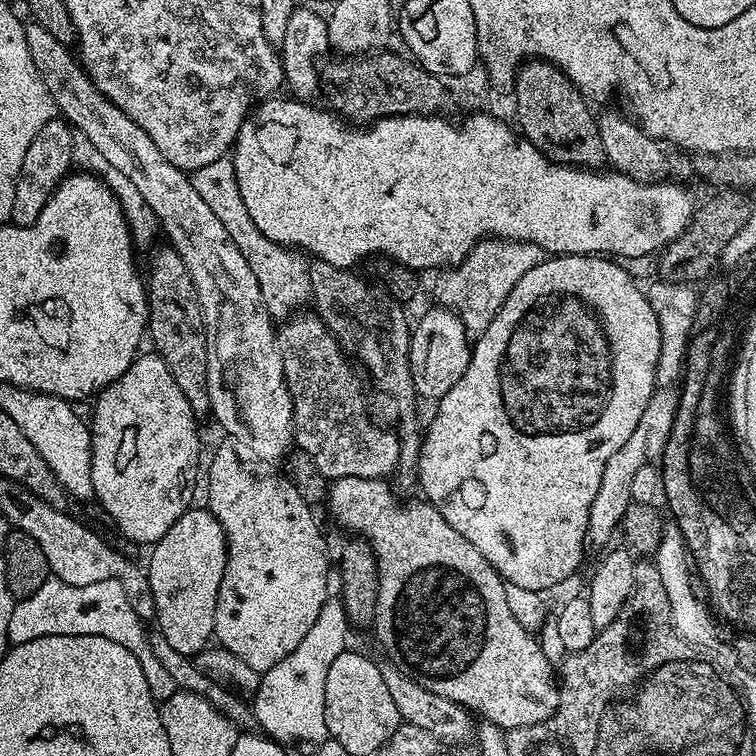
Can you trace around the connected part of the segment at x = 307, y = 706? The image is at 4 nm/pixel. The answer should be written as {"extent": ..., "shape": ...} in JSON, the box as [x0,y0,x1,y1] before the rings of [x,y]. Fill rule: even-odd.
{"extent":[250,598,349,746],"shape":[[[330,598],[322,606],[318,613],[318,619],[310,631],[298,642],[298,647],[290,650],[278,666],[270,666],[270,670],[262,673],[258,690],[251,697],[250,707],[256,718],[259,731],[277,742],[289,742],[288,740],[301,740],[304,744],[319,746],[324,740],[329,739],[328,727],[326,726],[326,673],[338,654],[342,654],[349,647],[348,615],[344,609],[344,603],[339,598]]]}

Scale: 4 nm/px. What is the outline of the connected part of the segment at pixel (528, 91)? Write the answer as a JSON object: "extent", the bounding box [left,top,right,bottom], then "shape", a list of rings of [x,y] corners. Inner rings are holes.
{"extent":[515,59,605,170],"shape":[[[529,59],[517,71],[515,92],[519,131],[543,156],[556,164],[570,164],[574,168],[596,170],[605,163],[597,117],[588,109],[585,93],[569,80],[564,71],[555,68],[548,60]]]}

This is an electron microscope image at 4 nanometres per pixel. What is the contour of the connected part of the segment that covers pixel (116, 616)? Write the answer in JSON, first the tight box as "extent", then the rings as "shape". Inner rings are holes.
{"extent":[9,578,174,702],"shape":[[[55,578],[43,584],[34,594],[17,599],[10,614],[9,645],[34,642],[34,638],[46,638],[54,634],[73,636],[74,634],[94,634],[118,642],[142,662],[142,674],[150,682],[150,694],[157,702],[170,698],[174,685],[169,671],[154,656],[145,625],[126,602],[126,593],[116,580],[97,582],[90,586],[72,586]]]}

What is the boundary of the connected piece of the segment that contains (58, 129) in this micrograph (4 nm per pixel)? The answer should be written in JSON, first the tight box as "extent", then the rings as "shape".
{"extent":[11,118,73,228],"shape":[[[60,118],[46,122],[46,126],[34,134],[34,142],[30,142],[26,158],[22,158],[22,170],[14,190],[11,223],[17,224],[19,228],[25,228],[36,221],[48,199],[55,194],[56,187],[73,171],[72,134],[73,129]]]}

